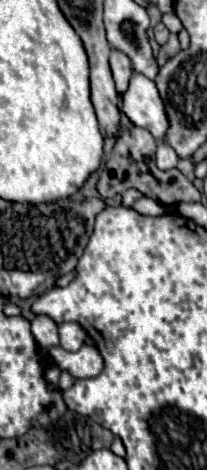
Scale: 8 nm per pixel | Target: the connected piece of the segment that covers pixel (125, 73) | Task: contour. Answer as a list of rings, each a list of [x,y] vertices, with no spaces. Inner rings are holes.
[[[113,48],[109,62],[111,62],[111,72],[113,72],[113,78],[115,78],[115,84],[117,84],[117,92],[125,92],[127,82],[133,74],[131,60],[127,60],[127,56],[123,56],[123,52]]]

